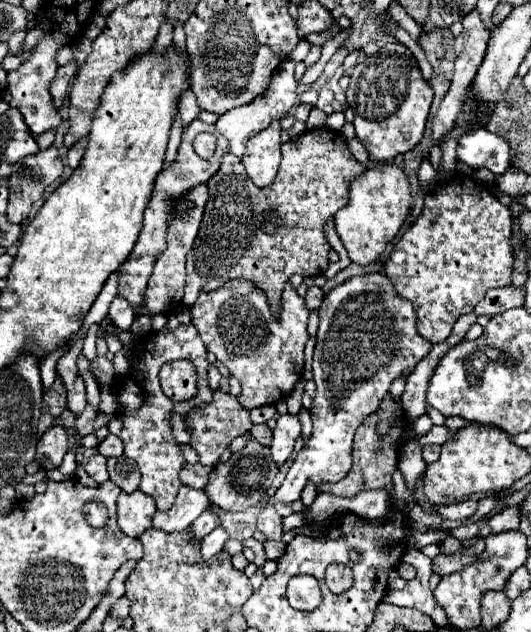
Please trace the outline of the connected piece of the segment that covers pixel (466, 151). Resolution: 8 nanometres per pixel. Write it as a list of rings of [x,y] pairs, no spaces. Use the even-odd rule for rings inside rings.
[[[488,129],[462,135],[458,139],[458,161],[468,167],[486,167],[496,177],[510,167],[510,145]]]

